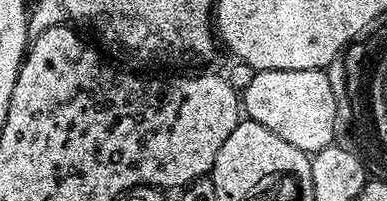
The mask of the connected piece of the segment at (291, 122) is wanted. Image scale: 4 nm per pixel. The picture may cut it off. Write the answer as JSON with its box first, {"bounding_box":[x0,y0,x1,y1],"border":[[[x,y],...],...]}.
{"bounding_box":[241,68,336,154],"border":[[[322,68],[313,70],[265,70],[255,76],[241,92],[241,108],[246,119],[261,122],[265,130],[273,130],[277,138],[285,138],[289,146],[314,154],[328,148],[336,139],[335,103],[329,78]]]}

